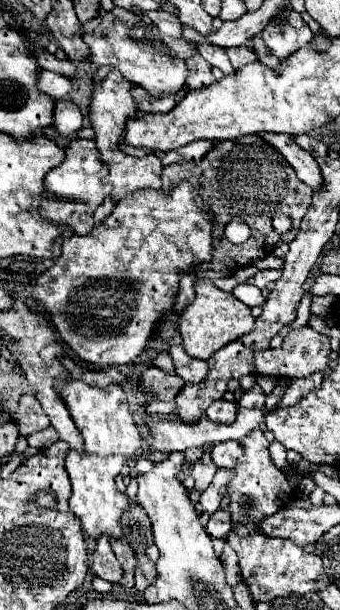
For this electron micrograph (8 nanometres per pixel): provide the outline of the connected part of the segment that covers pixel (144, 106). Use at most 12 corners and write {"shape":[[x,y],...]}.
{"shape":[[133,87],[131,95],[143,113],[167,113],[189,91],[153,97],[143,87]]}

